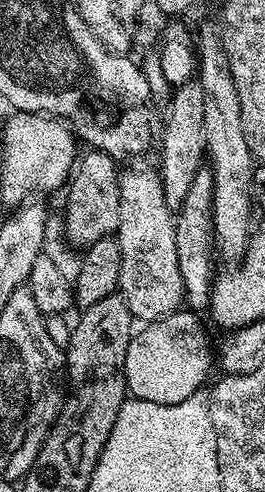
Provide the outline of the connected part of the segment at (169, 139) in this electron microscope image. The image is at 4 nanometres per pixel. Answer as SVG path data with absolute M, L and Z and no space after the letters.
M188 80L178 85L169 98L169 115L165 118L165 131L160 131L159 146L161 142L161 166L159 173L163 184L163 196L167 200L170 210L176 211L183 204L187 192L191 188L191 180L195 180L195 172L203 168L206 161L206 148L203 130L203 90L197 80Z

